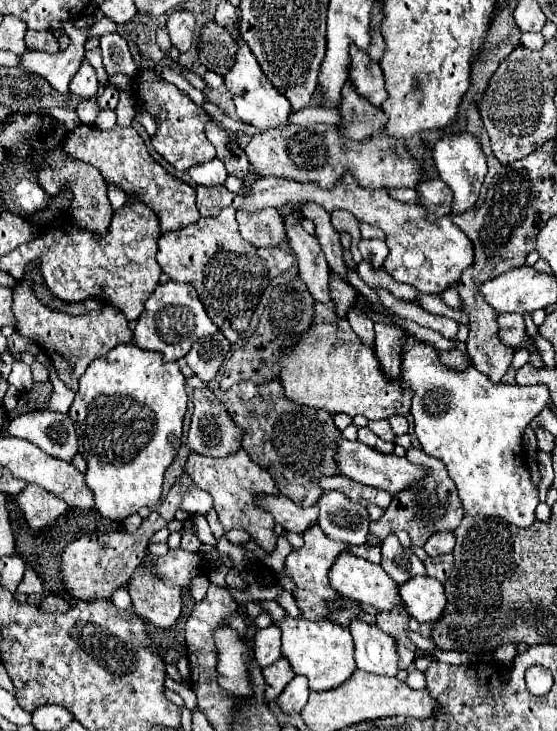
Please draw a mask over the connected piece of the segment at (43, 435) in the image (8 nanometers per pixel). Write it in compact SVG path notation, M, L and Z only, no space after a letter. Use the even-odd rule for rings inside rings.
M30 411L8 419L4 427L12 437L26 439L62 461L72 461L78 453L78 435L68 413Z

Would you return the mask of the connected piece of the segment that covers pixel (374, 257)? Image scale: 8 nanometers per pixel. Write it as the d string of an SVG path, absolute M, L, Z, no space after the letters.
M362 239L358 243L358 249L362 253L362 259L372 267L372 269L382 269L384 259L388 255L388 247L384 241L378 239Z

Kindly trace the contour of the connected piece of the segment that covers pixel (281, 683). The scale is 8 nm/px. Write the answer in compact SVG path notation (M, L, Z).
M280 657L274 665L264 667L262 675L266 679L266 701L272 701L282 693L282 689L294 679L296 673L292 671L292 667L288 667L288 661Z

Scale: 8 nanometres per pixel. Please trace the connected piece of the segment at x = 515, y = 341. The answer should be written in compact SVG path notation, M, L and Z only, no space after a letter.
M508 313L508 315L498 315L498 325L500 325L500 341L504 345L512 345L514 349L520 349L528 341L526 325L522 315Z

